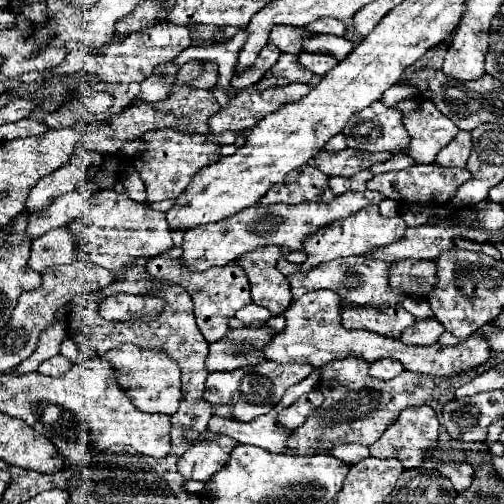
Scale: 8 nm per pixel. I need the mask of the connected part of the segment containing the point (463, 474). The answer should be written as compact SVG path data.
M447 463L447 467L437 467L437 471L453 483L457 493L463 493L473 485L473 467L469 463Z

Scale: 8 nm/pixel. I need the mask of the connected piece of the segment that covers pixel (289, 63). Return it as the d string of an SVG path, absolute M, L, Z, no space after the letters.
M281 53L279 61L265 73L263 83L265 87L269 87L269 85L287 85L287 83L311 83L311 79L313 73L299 63L297 55Z

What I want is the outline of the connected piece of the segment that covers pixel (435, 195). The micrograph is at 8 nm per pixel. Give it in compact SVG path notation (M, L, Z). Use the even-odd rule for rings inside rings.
M431 163L431 165L413 165L413 167L403 169L403 171L389 171L389 173L375 175L371 181L367 181L367 189L379 191L379 193L387 195L389 199L395 199L395 201L401 201L401 203L411 203L411 201L425 203L425 201L431 201L435 205L443 205L445 201L449 201L455 195L457 187L461 183L469 181L469 179L471 179L469 169L451 171L447 167L439 167L439 165Z

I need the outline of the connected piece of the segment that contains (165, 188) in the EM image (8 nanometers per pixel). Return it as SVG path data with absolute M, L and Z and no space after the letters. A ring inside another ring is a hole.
M175 129L147 131L142 135L143 139L147 141L145 153L139 155L139 159L133 159L133 165L145 183L147 199L149 201L163 201L163 199L179 197L185 191L185 187L191 183L191 179L197 171L201 171L203 167L219 160L222 146L234 144L237 137L247 137L249 131L251 129L207 135L179 133ZM175 139L177 139L177 143L175 143Z

